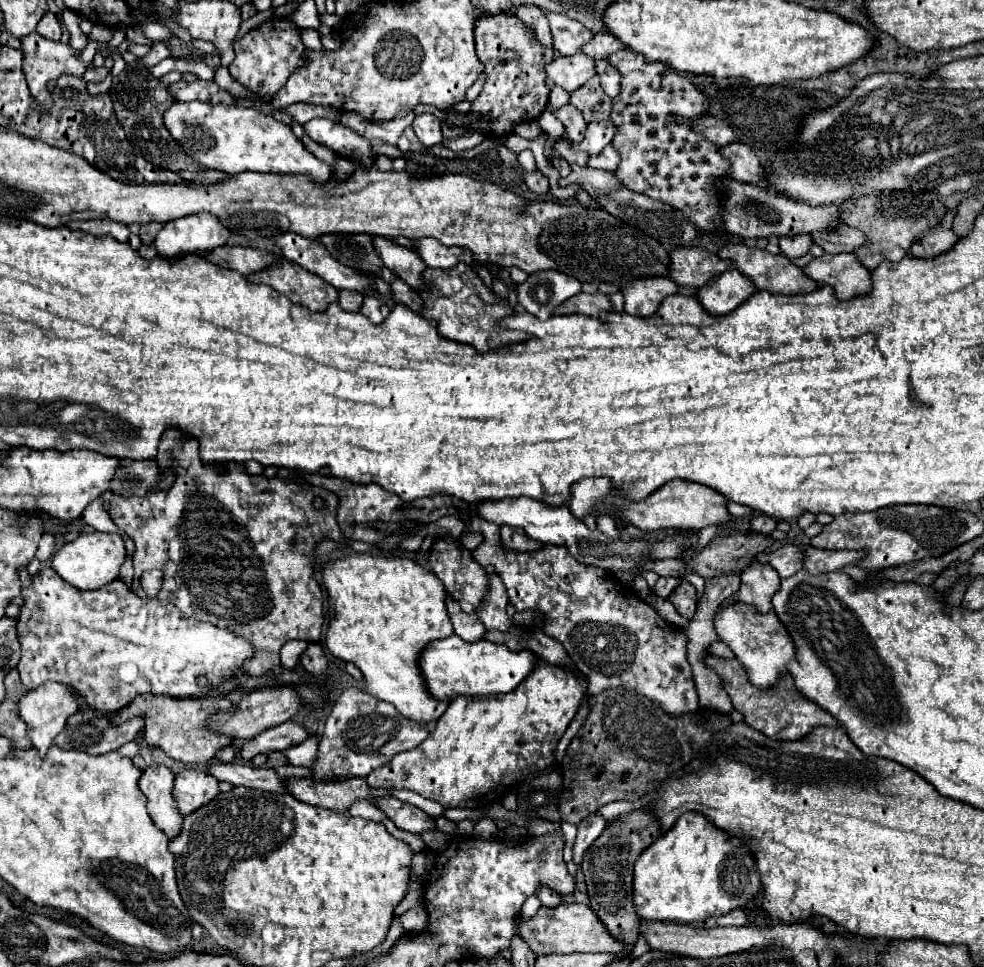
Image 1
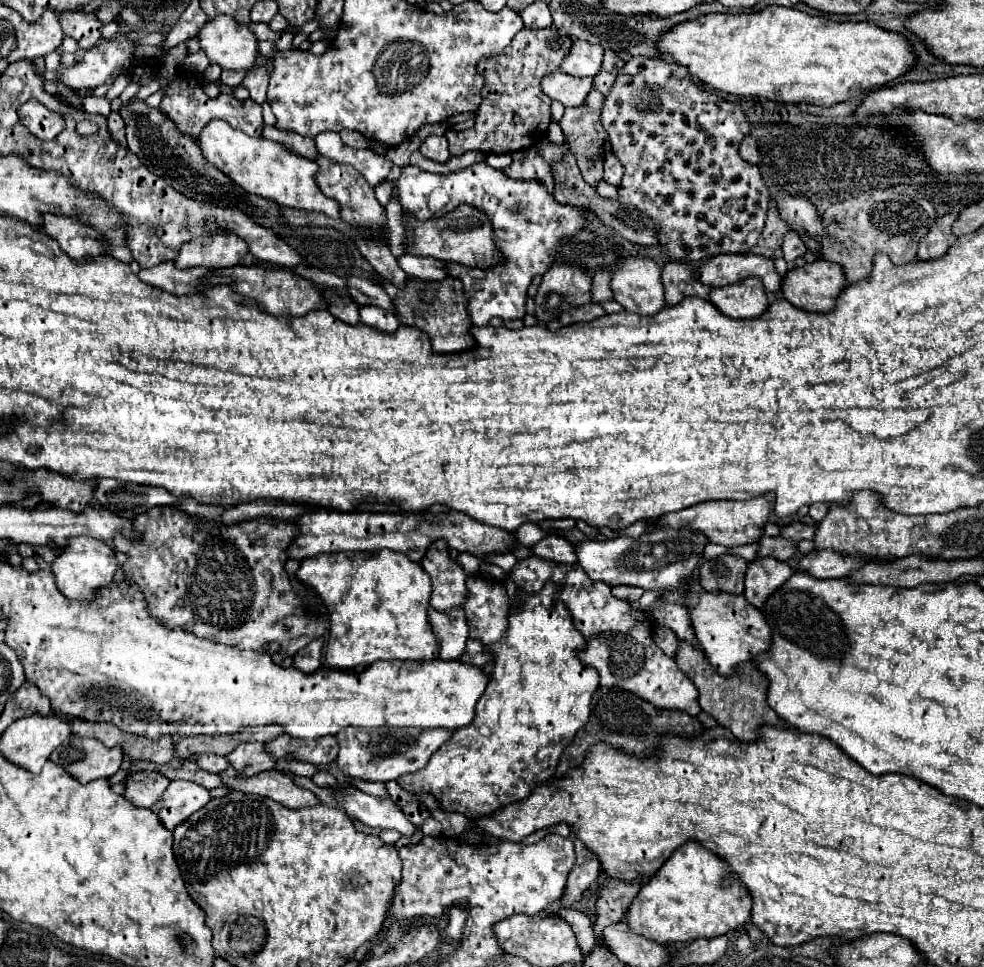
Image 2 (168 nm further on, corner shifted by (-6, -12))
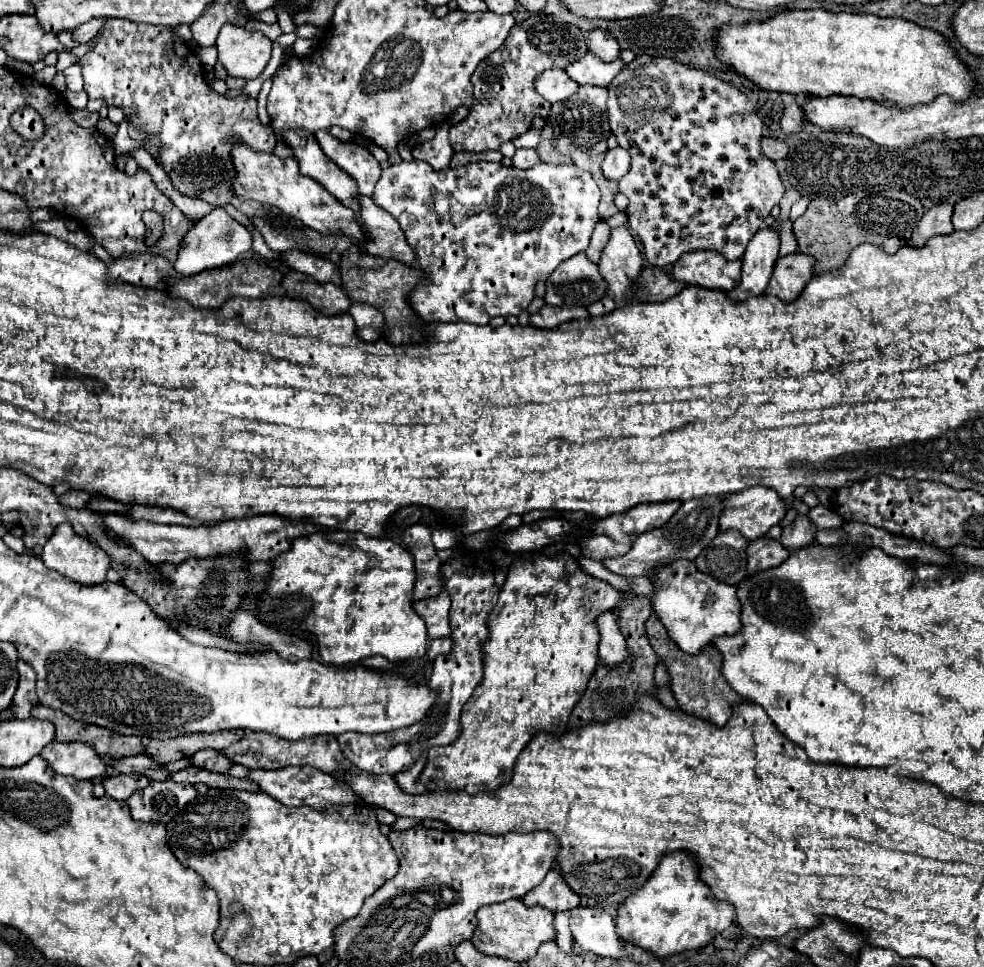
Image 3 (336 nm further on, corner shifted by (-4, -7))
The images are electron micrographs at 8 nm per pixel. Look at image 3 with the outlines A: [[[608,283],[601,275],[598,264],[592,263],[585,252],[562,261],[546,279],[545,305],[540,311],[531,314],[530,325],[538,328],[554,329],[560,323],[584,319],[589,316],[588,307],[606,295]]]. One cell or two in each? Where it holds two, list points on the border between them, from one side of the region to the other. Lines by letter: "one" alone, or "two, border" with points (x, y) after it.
A: two, border (545, 304), (578, 305), (586, 308)

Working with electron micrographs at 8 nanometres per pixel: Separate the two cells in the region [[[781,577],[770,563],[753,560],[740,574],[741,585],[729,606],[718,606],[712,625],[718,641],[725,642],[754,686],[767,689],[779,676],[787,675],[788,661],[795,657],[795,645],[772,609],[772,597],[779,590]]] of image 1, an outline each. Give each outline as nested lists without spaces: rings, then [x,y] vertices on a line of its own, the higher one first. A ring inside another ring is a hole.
[[[753,560],[740,574],[741,585],[734,594],[734,601],[743,601],[761,611],[772,609],[772,597],[779,590],[781,577],[770,563]]]
[[[732,601],[729,606],[718,606],[712,617],[718,641],[725,642],[744,669],[744,675],[754,686],[767,689],[779,676],[787,675],[788,661],[795,657],[795,645],[780,623],[773,609],[761,613],[743,601]]]

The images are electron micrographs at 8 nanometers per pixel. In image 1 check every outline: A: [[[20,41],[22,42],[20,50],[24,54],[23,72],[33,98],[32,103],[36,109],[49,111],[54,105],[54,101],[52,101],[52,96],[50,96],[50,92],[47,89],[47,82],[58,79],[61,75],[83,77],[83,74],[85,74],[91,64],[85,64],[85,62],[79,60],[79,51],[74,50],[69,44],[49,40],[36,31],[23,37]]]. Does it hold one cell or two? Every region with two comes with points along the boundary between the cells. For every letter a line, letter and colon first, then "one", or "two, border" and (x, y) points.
A: one

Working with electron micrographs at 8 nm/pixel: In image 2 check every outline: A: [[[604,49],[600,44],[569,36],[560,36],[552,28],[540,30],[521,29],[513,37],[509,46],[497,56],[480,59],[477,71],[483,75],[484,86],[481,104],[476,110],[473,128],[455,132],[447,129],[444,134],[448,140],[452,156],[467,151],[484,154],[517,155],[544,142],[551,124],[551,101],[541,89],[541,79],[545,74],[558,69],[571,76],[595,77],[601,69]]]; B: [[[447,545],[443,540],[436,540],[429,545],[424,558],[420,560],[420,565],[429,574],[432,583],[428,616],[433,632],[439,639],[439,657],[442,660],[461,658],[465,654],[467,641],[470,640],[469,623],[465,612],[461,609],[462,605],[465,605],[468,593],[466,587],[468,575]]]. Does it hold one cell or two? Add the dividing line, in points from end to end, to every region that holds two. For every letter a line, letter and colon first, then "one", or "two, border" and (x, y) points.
A: two, border (573, 38), (568, 52), (560, 63), (560, 68)
B: two, border (430, 607), (432, 606), (439, 611), (460, 608)

